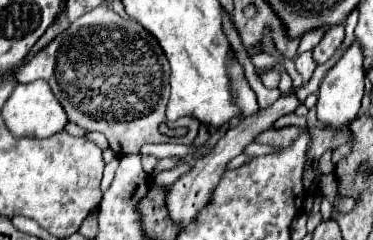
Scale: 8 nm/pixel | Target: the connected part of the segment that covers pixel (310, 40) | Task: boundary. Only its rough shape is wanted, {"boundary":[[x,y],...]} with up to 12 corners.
{"boundary":[[313,30],[301,38],[297,54],[313,50],[321,40],[323,30]]}

